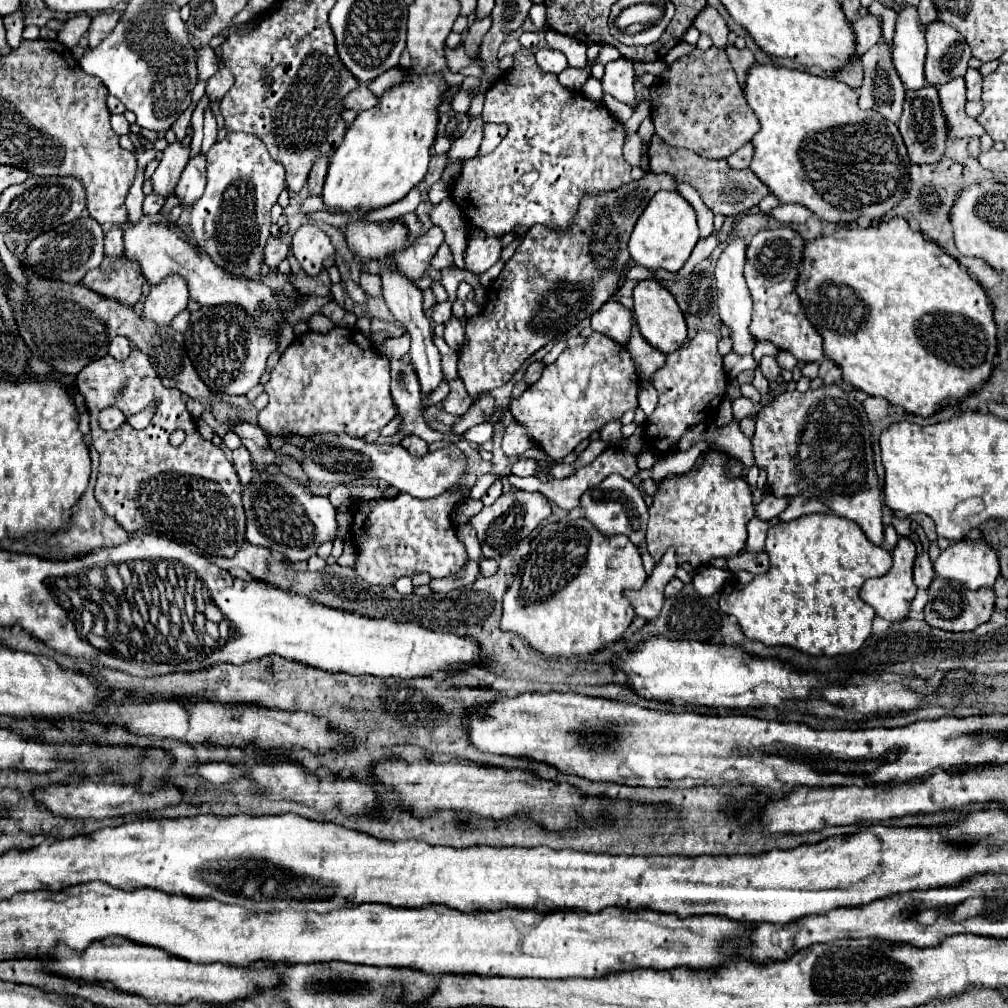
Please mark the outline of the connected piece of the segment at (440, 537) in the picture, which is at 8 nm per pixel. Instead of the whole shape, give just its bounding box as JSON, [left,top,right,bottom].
[353,492,465,586]

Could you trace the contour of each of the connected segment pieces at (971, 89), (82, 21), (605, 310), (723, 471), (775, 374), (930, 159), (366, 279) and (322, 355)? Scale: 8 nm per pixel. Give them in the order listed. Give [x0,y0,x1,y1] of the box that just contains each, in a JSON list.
[[965,68,983,102],[57,16,91,48],[591,300,633,344],[645,450,755,570],[759,356,781,382],[897,86,953,164],[361,272,383,298],[259,328,395,438]]

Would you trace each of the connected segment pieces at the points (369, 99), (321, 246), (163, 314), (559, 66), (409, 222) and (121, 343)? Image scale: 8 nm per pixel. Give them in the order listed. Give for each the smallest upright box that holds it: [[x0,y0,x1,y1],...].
[[345,84,379,112],[291,224,335,276],[141,276,189,328],[535,48,567,74],[400,213,422,237],[109,336,131,360]]

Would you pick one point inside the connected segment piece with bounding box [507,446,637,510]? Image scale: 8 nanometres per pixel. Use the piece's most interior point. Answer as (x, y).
(565, 493)

